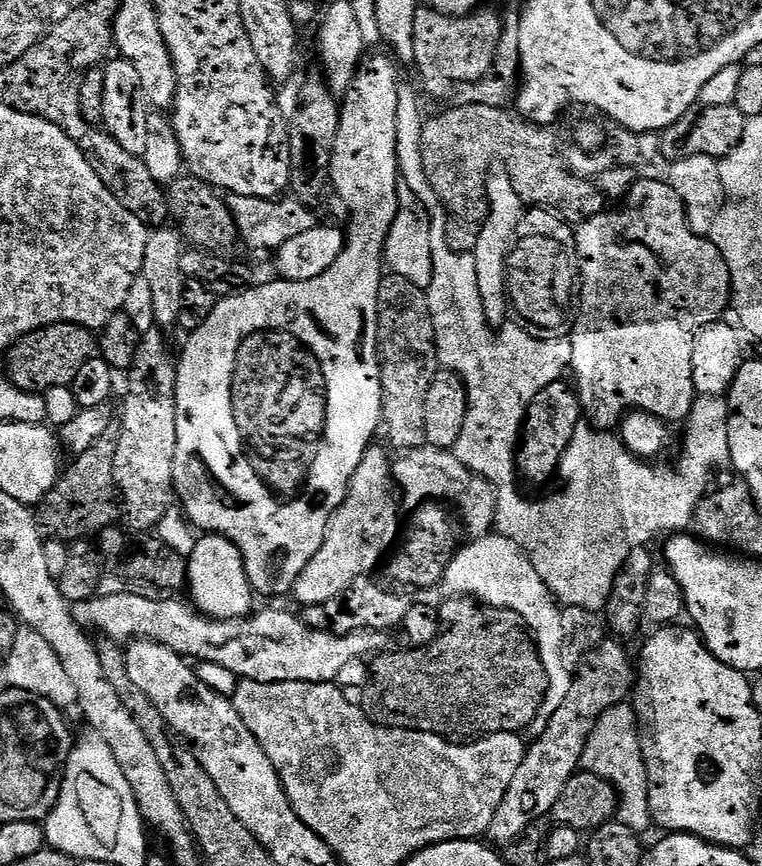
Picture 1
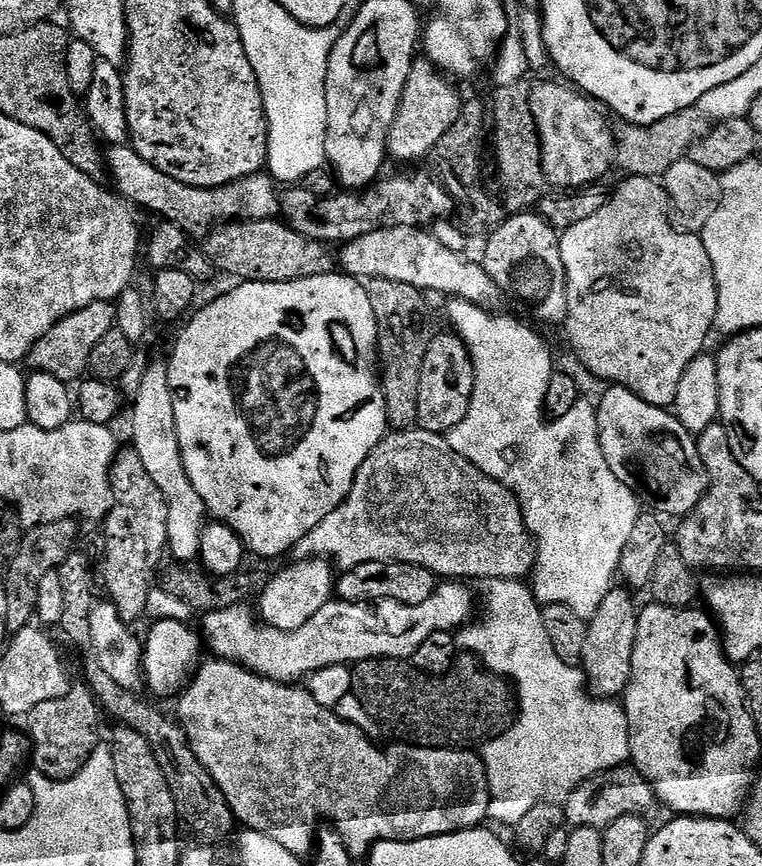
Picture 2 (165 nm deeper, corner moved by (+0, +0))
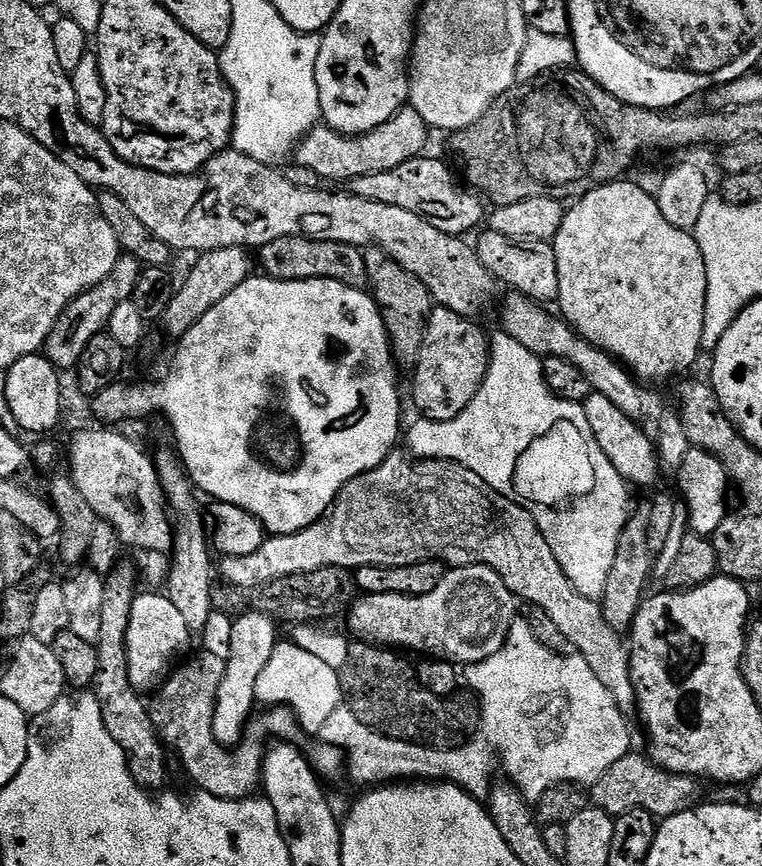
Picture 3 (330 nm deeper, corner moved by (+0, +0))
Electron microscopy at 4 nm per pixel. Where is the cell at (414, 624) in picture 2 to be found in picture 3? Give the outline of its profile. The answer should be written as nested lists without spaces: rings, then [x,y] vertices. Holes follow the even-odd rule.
[[[471,564],[445,571],[430,594],[361,595],[347,609],[346,617],[349,630],[361,641],[392,650],[409,648],[412,652],[429,652],[429,657],[467,666],[502,650],[508,637],[508,625],[514,619],[512,603],[512,593],[494,570],[485,564]]]

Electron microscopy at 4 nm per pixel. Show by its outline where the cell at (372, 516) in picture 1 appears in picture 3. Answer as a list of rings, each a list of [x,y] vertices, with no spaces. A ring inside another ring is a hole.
[[[246,612],[243,616],[235,617],[232,628],[226,633],[228,652],[224,662],[224,677],[216,691],[216,705],[212,715],[212,736],[227,749],[234,748],[244,737],[246,725],[253,715],[252,707],[257,707],[255,683],[258,674],[274,654],[278,643],[276,637],[277,621],[271,615],[262,612]]]

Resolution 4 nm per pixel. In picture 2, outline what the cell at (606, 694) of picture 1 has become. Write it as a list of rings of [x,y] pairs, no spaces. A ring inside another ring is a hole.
[[[614,586],[607,592],[598,610],[587,623],[584,643],[586,647],[579,653],[584,660],[582,671],[587,687],[597,698],[620,698],[628,689],[634,658],[634,642],[638,638],[637,618],[639,609],[630,596],[631,591],[622,586]]]

